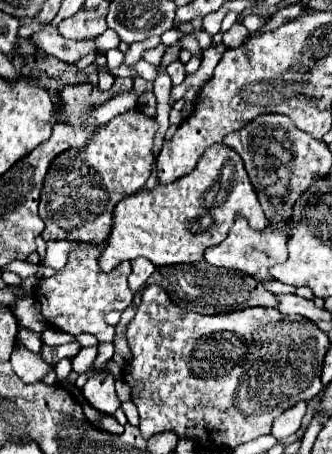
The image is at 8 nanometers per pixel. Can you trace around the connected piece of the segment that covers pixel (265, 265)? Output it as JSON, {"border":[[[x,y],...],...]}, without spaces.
{"border":[[[236,217],[228,237],[224,239],[224,243],[220,245],[214,245],[214,247],[208,247],[204,251],[204,257],[208,257],[208,263],[212,265],[220,265],[224,269],[234,269],[234,271],[242,271],[242,273],[248,273],[252,277],[256,277],[258,281],[264,281],[264,279],[272,279],[268,269],[276,263],[282,263],[286,261],[288,257],[288,249],[286,249],[286,237],[284,237],[286,229],[284,229],[284,223],[272,227],[272,225],[266,225],[266,229],[262,231],[256,231],[248,225],[248,221],[244,221],[244,217]]]}

